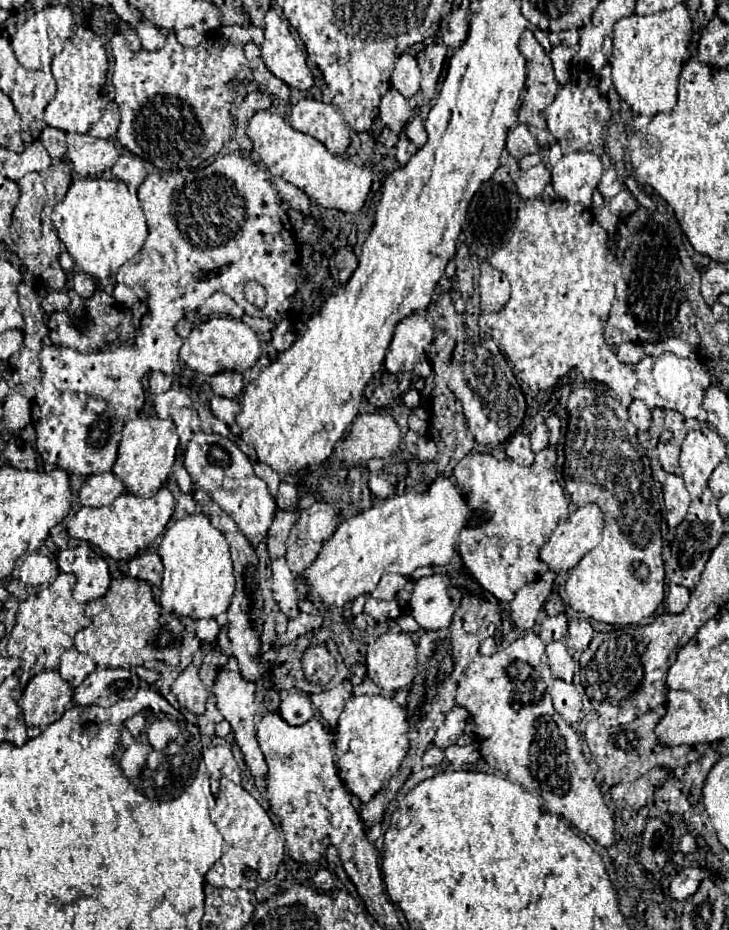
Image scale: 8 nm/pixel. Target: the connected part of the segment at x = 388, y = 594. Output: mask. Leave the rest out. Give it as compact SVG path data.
M385 574L379 580L377 588L371 592L371 596L379 598L379 600L389 600L395 596L395 592L399 592L405 586L405 582L407 582L407 578L401 574Z

